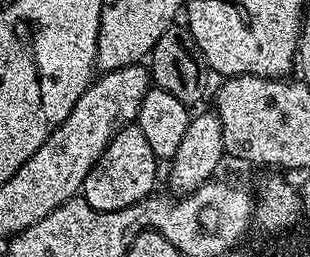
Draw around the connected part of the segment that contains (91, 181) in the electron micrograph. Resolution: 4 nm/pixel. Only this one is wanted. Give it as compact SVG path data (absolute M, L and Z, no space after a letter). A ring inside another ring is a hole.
M136 126L120 128L115 138L111 138L107 150L103 150L91 174L87 174L83 199L91 206L95 206L95 210L108 212L123 210L145 199L154 191L153 183L157 180L157 167L159 167L158 158L151 150L151 145L147 143L147 138L143 138L143 130L139 130Z

